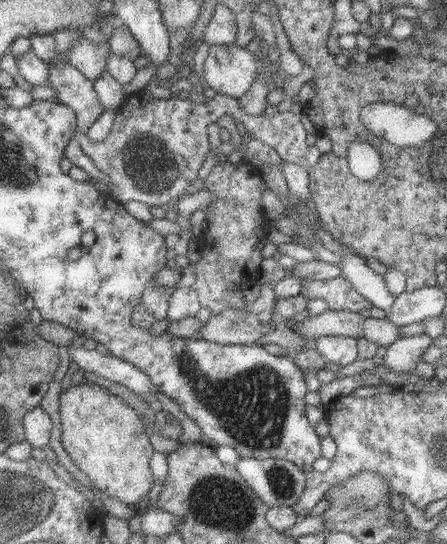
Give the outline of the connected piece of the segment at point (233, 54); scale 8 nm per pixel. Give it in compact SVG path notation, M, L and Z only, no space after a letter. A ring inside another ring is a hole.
M210 45L204 61L204 79L217 93L240 99L257 78L254 53L236 45Z

